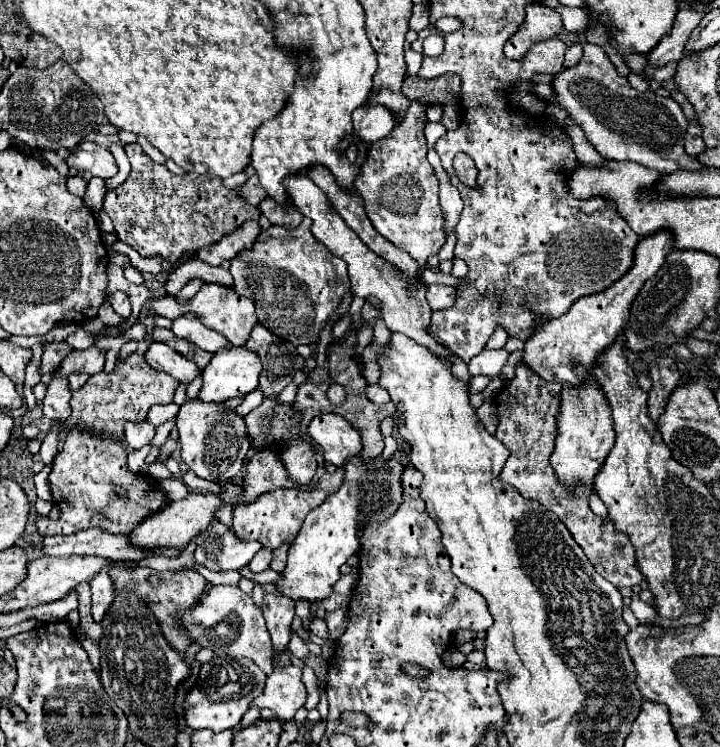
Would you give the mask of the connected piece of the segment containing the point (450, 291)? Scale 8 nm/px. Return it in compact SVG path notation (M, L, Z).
M433 283L433 285L429 285L429 287L427 287L427 303L431 305L431 309L433 309L433 311L453 307L455 297L457 297L455 287L441 285L441 283Z

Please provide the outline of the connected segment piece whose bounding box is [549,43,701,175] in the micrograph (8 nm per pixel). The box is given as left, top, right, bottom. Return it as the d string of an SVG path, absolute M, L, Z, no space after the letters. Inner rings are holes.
M585 43L581 63L557 73L551 85L555 97L551 97L549 103L555 103L567 111L569 119L583 129L587 141L603 159L635 161L649 169L657 169L663 175L679 169L701 169L701 163L689 157L683 149L689 123L679 103L675 99L659 97L653 91L635 91L629 81L615 71L601 47Z

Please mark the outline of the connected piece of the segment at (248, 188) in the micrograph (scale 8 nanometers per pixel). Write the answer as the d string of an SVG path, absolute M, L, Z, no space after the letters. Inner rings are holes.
M253 175L253 177L249 177L249 181L239 189L239 193L241 195L245 195L245 199L247 199L247 203L251 203L251 205L259 205L265 197L267 197L267 193L265 193L265 189L259 185L259 179L257 179L257 175Z

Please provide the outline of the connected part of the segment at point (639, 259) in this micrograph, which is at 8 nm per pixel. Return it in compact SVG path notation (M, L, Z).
M659 231L659 235L655 233L651 237L643 237L635 249L635 265L629 269L629 273L623 275L621 281L613 283L613 287L609 287L607 291L577 299L577 303L573 303L573 307L569 307L565 315L537 327L537 331L525 341L521 361L545 381L579 385L587 377L587 371L593 367L595 357L605 351L605 347L609 347L613 339L617 339L617 335L623 331L623 325L629 319L629 307L637 291L651 275L661 269L665 255L671 251L671 245L673 237L669 231Z

